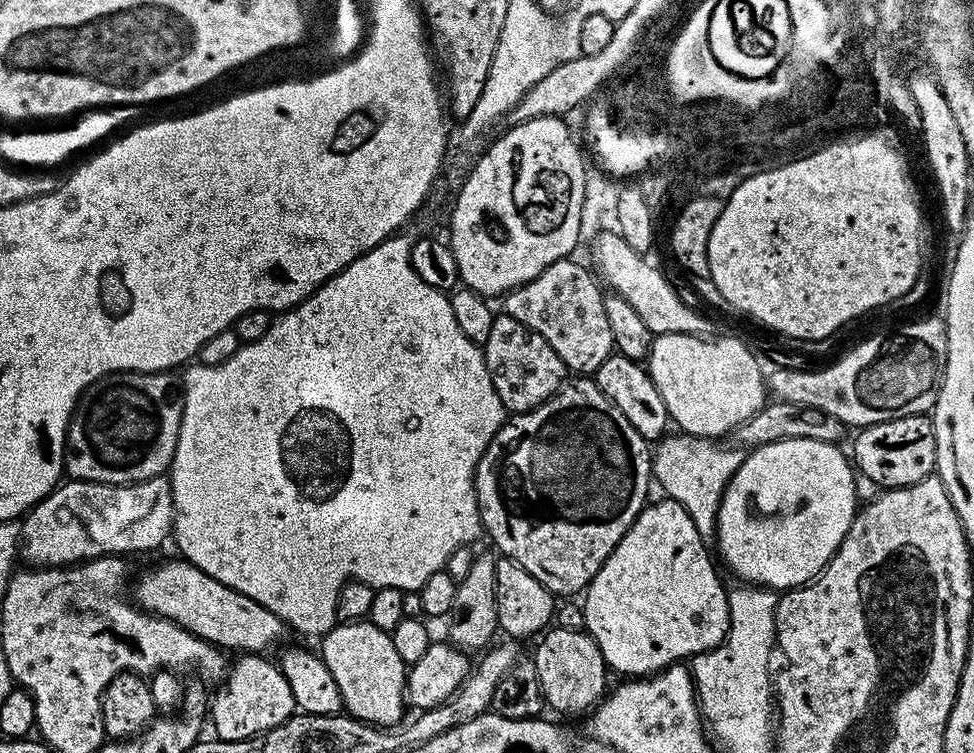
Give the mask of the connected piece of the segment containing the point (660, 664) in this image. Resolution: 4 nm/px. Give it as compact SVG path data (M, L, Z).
M660 498L657 504L652 502L644 507L638 514L638 518L630 526L630 530L626 530L622 542L618 542L618 546L614 546L610 558L606 558L606 562L600 567L598 574L594 574L594 578L589 582L582 596L584 627L587 633L592 636L594 642L598 644L598 649L604 655L607 667L613 673L614 671L621 672L621 677L624 678L651 676L654 672L660 672L672 664L687 661L701 652L709 652L712 648L723 644L728 636L728 627L730 626L729 589L727 587L724 588L723 582L720 581L720 576L716 573L716 568L712 565L711 558L708 557L707 546L709 548L706 540L695 529L695 523L691 520L690 514L678 502L667 498Z

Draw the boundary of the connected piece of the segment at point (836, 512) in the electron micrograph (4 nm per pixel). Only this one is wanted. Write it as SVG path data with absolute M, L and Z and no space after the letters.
M805 437L796 439L770 442L768 445L753 450L753 452L744 457L742 466L734 474L732 481L726 486L724 496L720 502L720 512L716 518L716 531L714 543L720 551L720 556L724 559L724 564L737 576L740 582L747 582L749 585L759 586L771 590L791 590L799 588L820 575L820 571L832 561L832 555L840 549L842 538L846 538L846 530L850 530L852 520L856 517L858 503L856 504L856 480L853 465L849 457L843 456L840 449L835 443L827 444L826 442L807 440Z

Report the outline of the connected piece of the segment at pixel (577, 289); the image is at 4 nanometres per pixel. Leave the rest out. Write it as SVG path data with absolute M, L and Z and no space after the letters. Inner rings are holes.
M565 258L554 262L545 272L538 274L521 288L515 288L513 292L507 293L503 297L502 308L505 313L517 319L518 322L522 322L523 326L540 334L554 348L556 355L565 363L569 373L595 374L598 368L606 362L608 356L614 352L610 318L604 305L605 293L600 292L601 285L597 277L591 271L588 273L582 265L575 264L574 261L575 259Z

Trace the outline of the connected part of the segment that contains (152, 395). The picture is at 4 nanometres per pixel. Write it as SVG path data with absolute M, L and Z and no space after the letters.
M113 372L80 395L68 424L66 472L73 480L137 484L163 476L172 467L184 413L179 375L167 372Z

